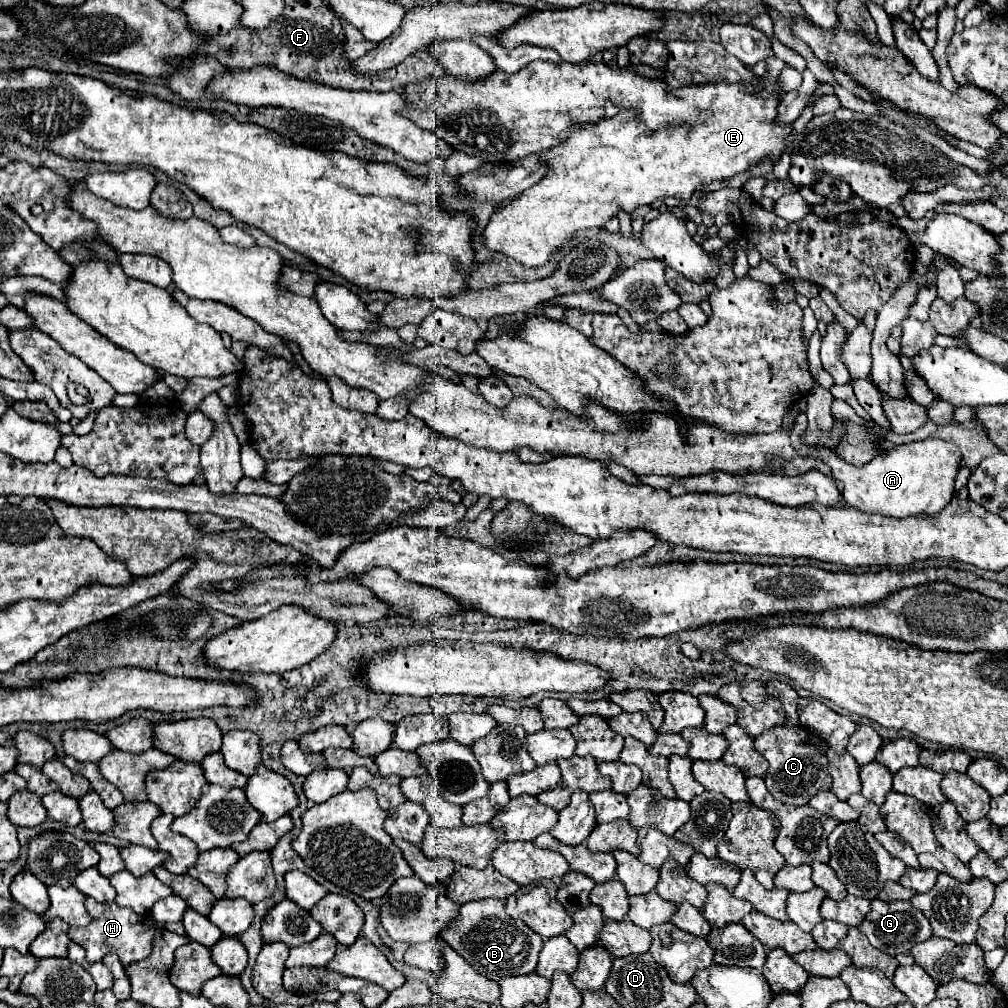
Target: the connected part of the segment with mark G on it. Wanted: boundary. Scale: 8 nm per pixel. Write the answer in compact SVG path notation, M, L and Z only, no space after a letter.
M872 900L872 908L858 926L858 930L870 940L870 944L890 956L910 952L910 948L918 942L926 942L932 936L932 928L924 914L916 910L910 902L882 902L882 900Z

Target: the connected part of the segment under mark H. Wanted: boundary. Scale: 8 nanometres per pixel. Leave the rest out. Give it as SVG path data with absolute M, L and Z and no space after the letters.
M86 898L86 908L92 916L90 924L84 928L70 928L68 936L72 942L80 944L86 950L86 958L90 962L100 962L106 954L114 952L118 954L122 966L130 966L132 962L140 962L152 952L152 940L158 930L158 922L154 922L150 914L140 916L140 914L134 914L134 910L120 908L116 902L102 904L102 902L96 902L94 898Z

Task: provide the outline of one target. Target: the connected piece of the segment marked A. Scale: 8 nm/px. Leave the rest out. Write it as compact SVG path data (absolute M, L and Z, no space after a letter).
M936 438L894 446L892 450L874 456L874 460L864 466L852 466L832 454L824 456L826 464L832 468L834 478L842 482L842 496L846 506L866 514L874 512L894 518L906 518L920 512L940 512L950 502L960 458L962 454L956 444Z

